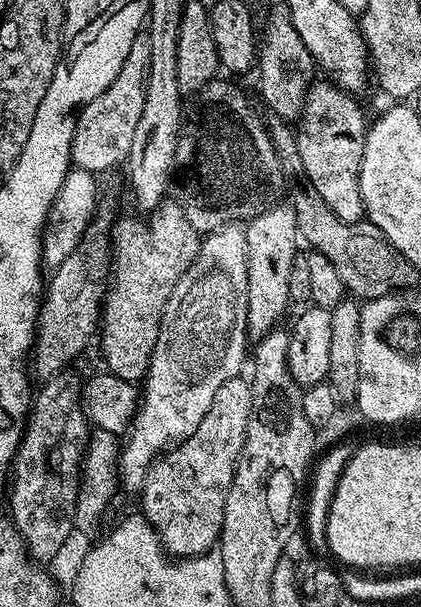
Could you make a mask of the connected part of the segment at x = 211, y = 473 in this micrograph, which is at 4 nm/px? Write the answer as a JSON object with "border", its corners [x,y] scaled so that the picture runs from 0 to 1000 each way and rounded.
{"border":[[[561,618],[532,629],[532,636],[513,643],[513,656],[475,702],[466,702],[444,725],[378,751],[347,783],[333,812],[335,848],[363,863],[387,898],[416,918],[475,916],[520,895],[532,827],[542,827],[542,807],[584,727],[594,687],[594,626],[575,624],[572,618]]]}

